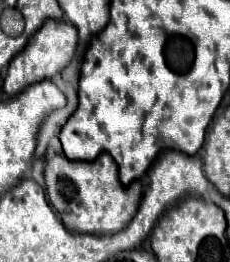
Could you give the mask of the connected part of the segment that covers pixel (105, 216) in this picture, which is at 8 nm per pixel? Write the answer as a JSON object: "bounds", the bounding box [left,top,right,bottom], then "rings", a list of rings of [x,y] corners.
{"bounds":[45,153,141,235],"rings":[[[103,153],[97,161],[69,161],[67,157],[53,155],[45,161],[45,187],[47,197],[59,213],[63,225],[73,233],[89,235],[113,235],[123,231],[141,201],[141,183],[125,187],[119,181],[117,165],[111,155]]]}

